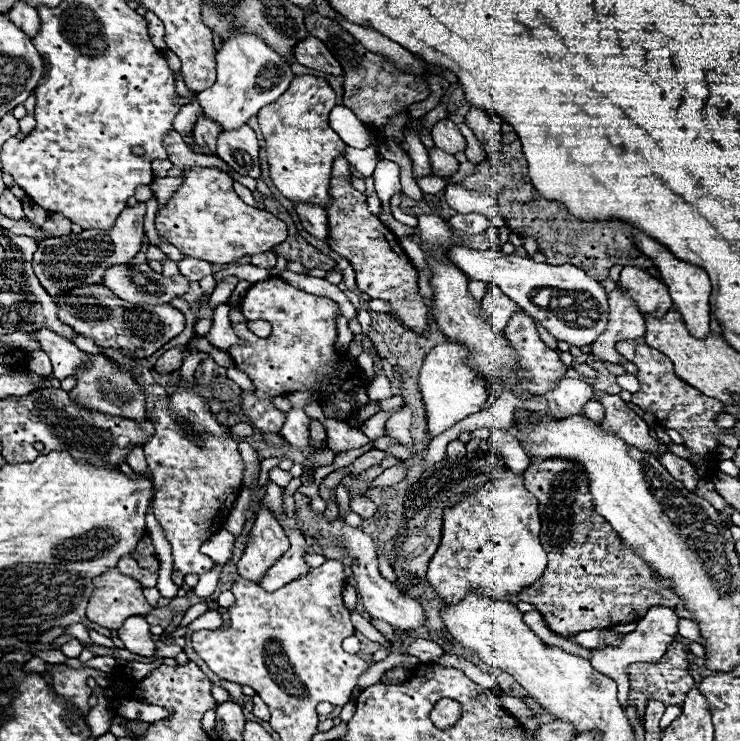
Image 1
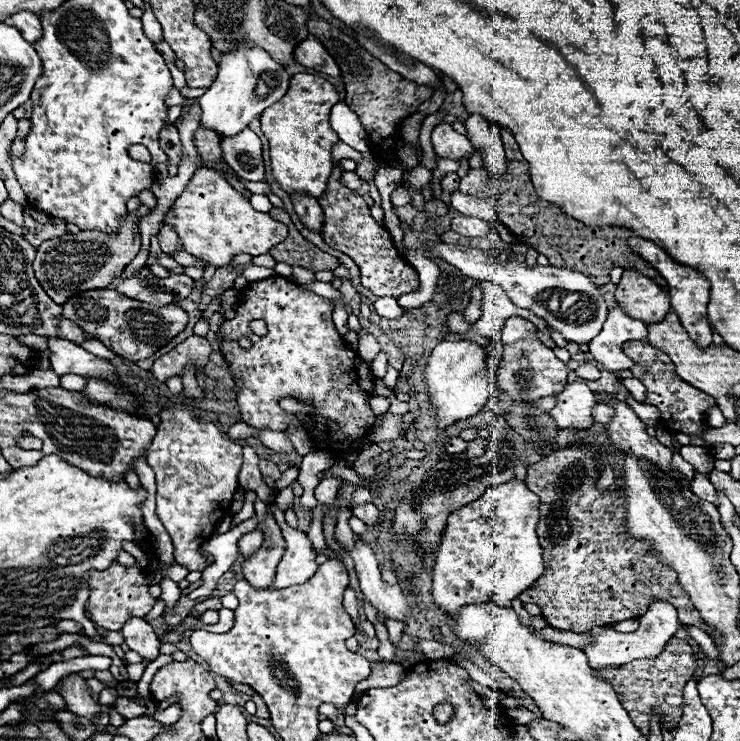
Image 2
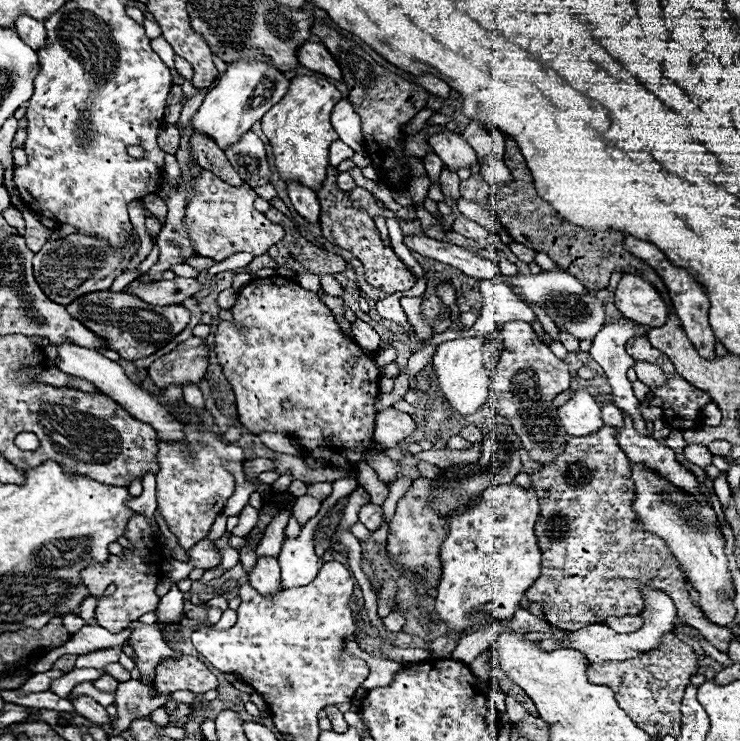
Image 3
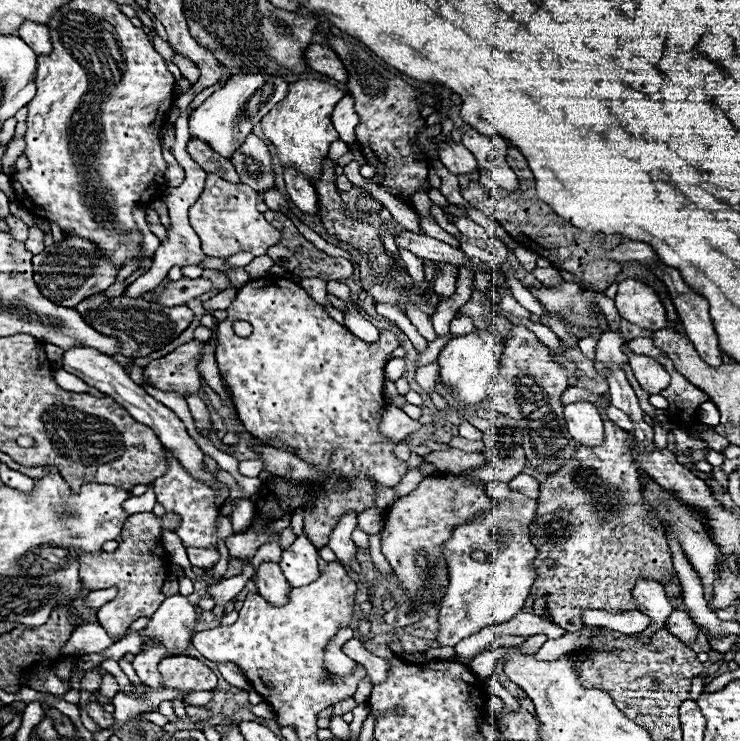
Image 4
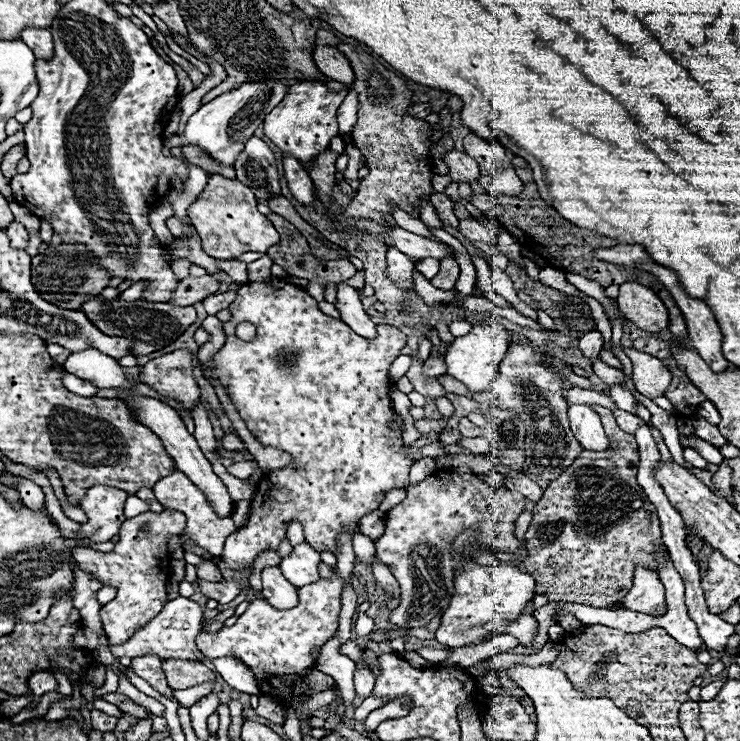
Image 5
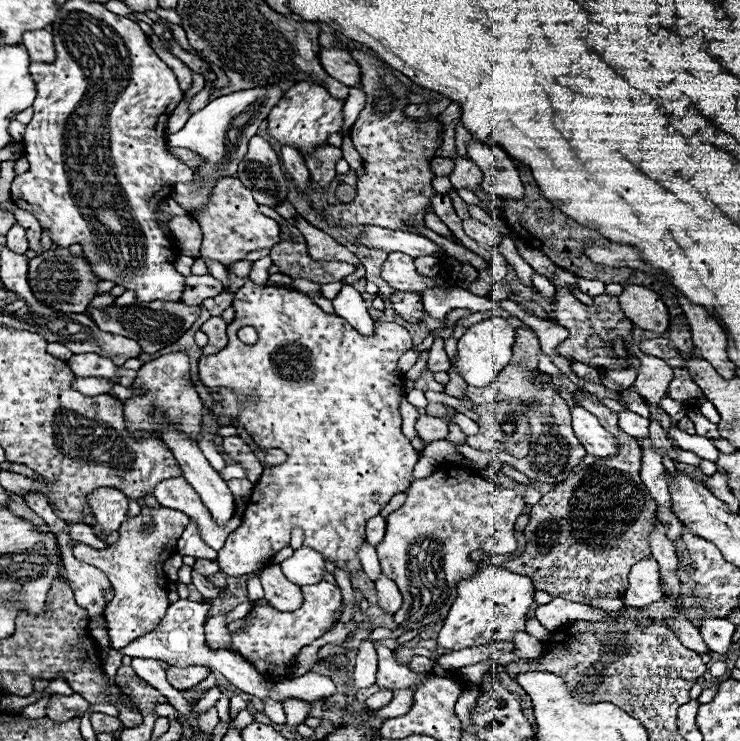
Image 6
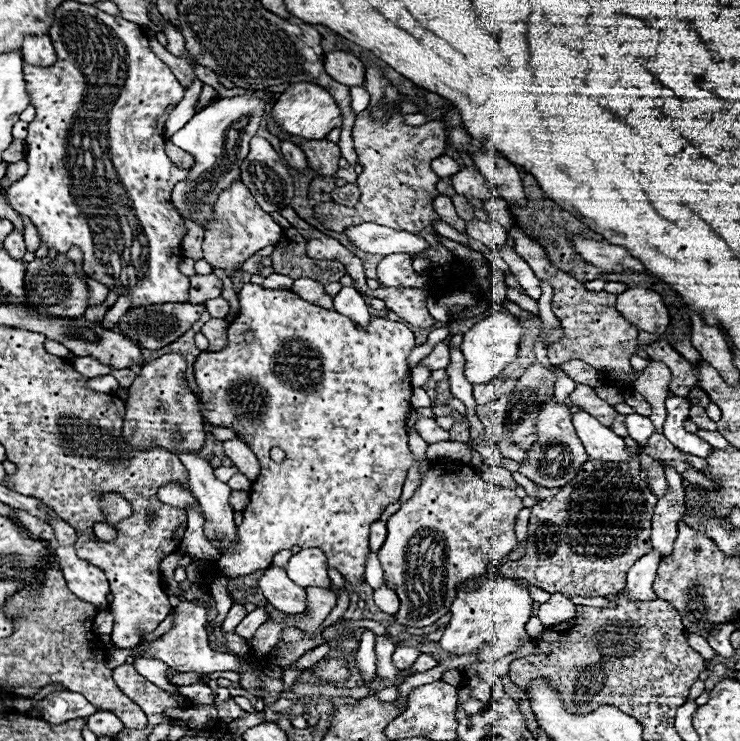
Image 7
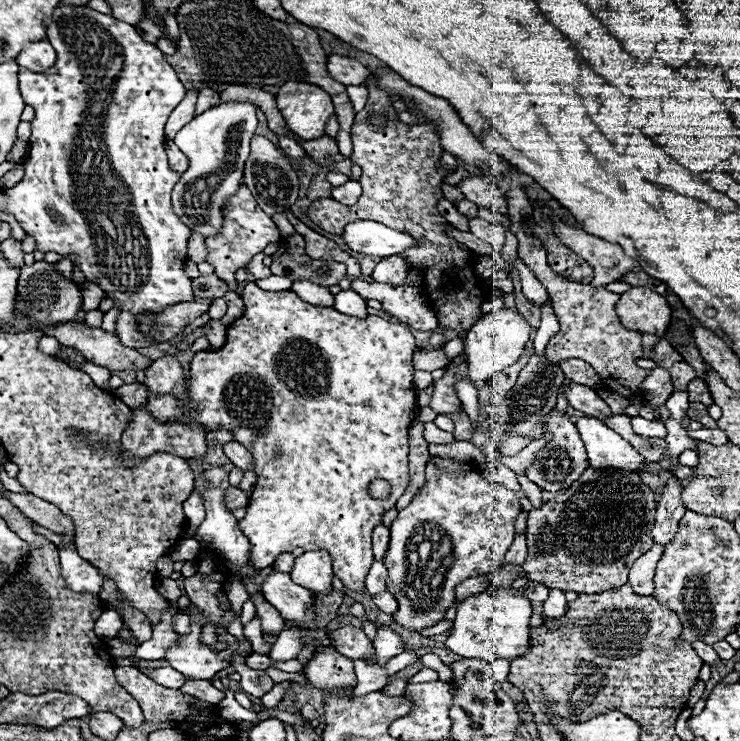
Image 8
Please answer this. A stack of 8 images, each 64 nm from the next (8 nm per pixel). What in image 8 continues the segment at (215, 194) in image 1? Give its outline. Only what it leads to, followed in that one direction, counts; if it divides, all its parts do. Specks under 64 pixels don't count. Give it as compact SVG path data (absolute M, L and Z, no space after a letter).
M240 184L238 192L222 204L222 218L224 224L220 232L206 240L206 250L208 250L206 262L216 268L216 274L228 284L230 290L236 290L238 282L234 280L234 272L238 268L244 268L252 260L252 256L260 254L268 244L280 242L280 230L272 222L272 218L264 214L264 210L256 204L256 200L252 198L252 194L244 184Z

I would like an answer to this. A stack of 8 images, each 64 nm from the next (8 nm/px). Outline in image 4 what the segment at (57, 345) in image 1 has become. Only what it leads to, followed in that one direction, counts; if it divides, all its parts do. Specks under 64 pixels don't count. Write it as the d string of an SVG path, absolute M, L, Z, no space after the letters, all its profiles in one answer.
M70 348L62 356L62 368L66 372L82 378L88 386L94 386L100 392L104 392L106 396L112 396L118 404L122 404L130 412L130 416L136 422L150 426L156 432L156 436L160 438L160 442L164 444L164 448L172 448L172 452L176 452L176 458L184 464L184 468L188 468L188 472L192 472L192 476L200 476L200 480L212 480L212 476L208 476L204 472L204 464L200 464L200 460L204 458L204 452L188 436L184 422L170 408L166 408L162 402L158 402L150 394L146 394L142 390L142 386L134 384L130 380L130 376L126 374L126 370L116 360L112 360L110 356L106 356L94 348Z

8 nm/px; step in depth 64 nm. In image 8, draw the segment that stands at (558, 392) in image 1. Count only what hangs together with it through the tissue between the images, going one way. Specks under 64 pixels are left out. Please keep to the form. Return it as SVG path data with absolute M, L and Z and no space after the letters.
M580 416L576 428L586 444L590 466L618 466L634 468L636 472L648 472L644 458L630 446L630 442L606 428L606 424L600 420Z

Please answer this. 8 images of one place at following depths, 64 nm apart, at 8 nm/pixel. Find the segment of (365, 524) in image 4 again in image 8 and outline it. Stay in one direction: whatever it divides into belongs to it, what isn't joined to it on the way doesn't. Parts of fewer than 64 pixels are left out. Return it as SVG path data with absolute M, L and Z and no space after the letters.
M378 524L372 532L372 550L374 550L376 560L384 558L384 550L388 546L388 540L390 540L390 530L384 524Z

